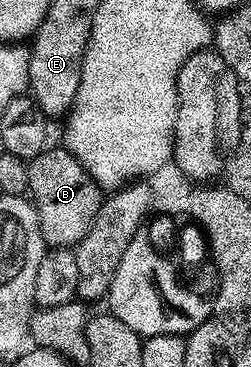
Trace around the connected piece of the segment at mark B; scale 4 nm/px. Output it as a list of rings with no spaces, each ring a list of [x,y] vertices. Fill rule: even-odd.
[[[63,146],[37,154],[37,158],[29,161],[27,173],[27,191],[37,210],[44,245],[48,249],[74,249],[85,238],[85,234],[89,234],[103,205],[104,189],[88,174],[83,163]]]

